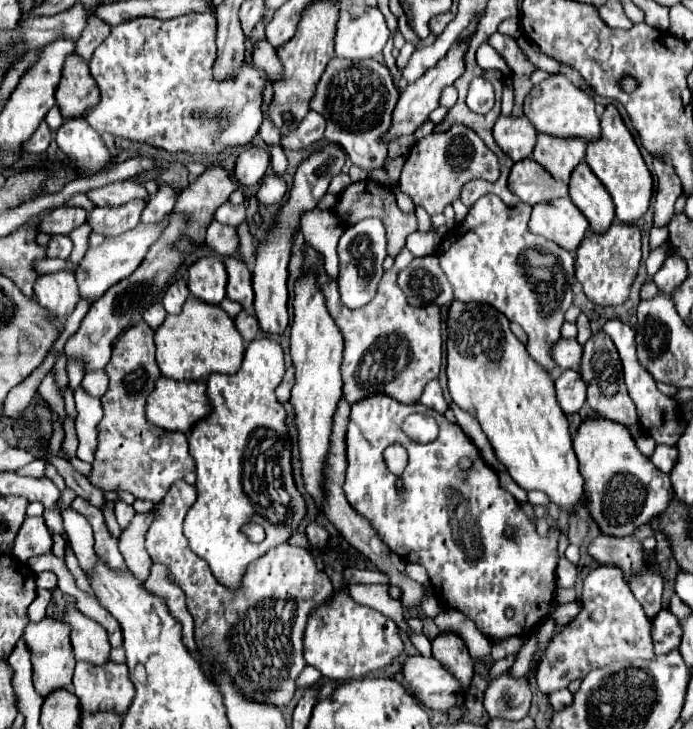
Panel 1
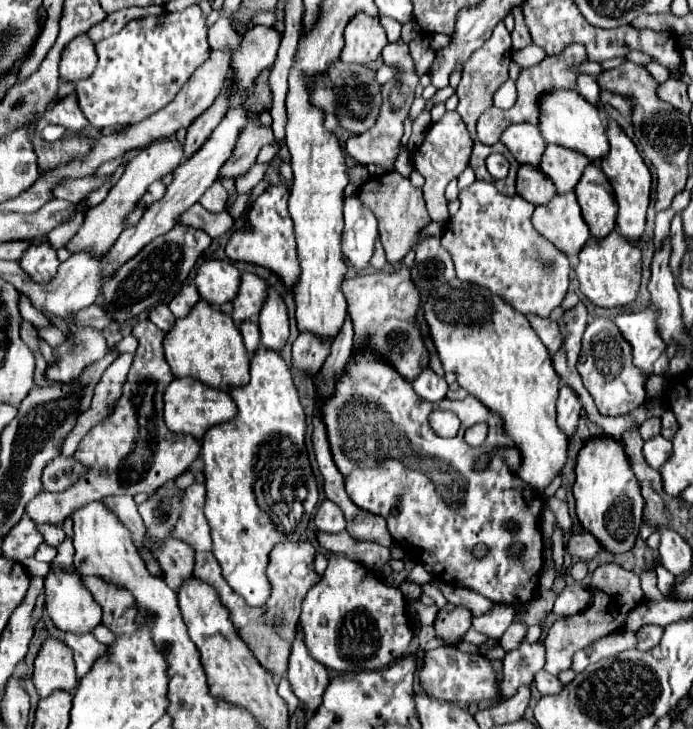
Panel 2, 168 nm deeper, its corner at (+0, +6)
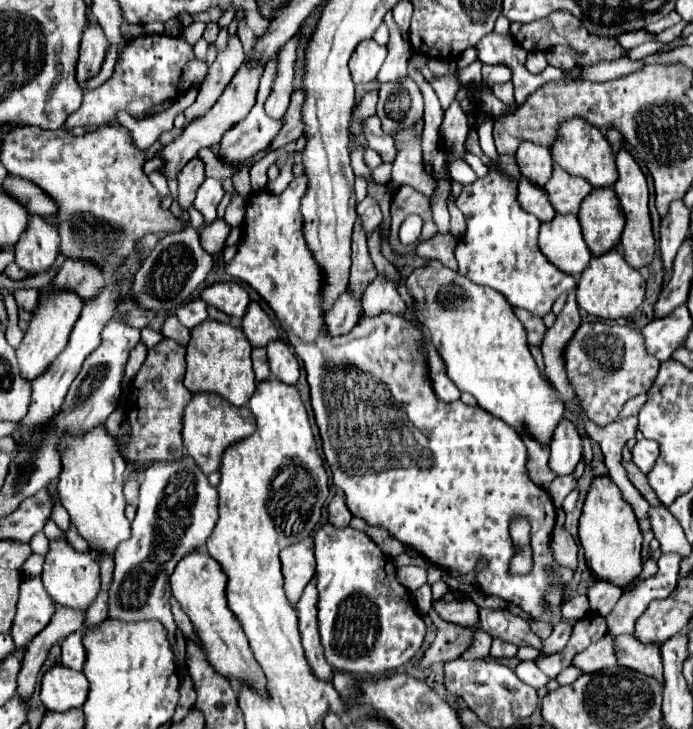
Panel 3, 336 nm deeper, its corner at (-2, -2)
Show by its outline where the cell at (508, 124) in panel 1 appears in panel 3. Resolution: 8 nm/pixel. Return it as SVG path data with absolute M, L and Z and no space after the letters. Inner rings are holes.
M522 141L516 151L516 163L520 167L520 173L538 187L544 187L548 183L554 167L550 149L532 141Z

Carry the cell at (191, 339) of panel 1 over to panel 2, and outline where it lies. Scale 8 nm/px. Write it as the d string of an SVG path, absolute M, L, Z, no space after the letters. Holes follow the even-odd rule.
M200 301L184 319L176 319L174 329L166 335L164 353L174 377L194 377L208 387L226 393L250 381L250 357L240 331L236 329L230 315L224 315L206 301Z

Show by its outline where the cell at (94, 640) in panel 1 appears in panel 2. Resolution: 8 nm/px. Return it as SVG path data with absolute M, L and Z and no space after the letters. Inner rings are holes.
M50 571L44 577L44 595L46 595L46 611L54 625L62 631L76 631L88 633L102 621L102 609L94 601L92 593L82 583L80 573L66 573L66 571Z

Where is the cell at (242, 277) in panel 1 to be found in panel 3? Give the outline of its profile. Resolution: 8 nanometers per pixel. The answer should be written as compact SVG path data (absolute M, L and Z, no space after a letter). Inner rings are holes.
M256 301L248 305L248 313L242 317L242 331L254 347L264 347L268 341L280 337L272 319Z

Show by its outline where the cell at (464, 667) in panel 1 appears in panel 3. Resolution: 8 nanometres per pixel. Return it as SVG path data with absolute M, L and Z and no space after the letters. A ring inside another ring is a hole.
M446 593L440 601L436 601L434 611L440 615L440 619L460 627L478 625L478 607L470 599L456 593Z

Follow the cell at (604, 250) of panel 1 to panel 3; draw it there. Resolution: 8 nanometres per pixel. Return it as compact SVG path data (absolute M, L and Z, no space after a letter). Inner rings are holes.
M612 249L600 257L592 257L590 265L582 271L578 285L576 285L576 299L578 305L598 319L618 319L628 317L638 305L644 301L646 281L640 271L632 269L618 249Z

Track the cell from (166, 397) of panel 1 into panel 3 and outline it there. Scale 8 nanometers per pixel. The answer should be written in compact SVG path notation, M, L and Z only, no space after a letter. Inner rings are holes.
M192 393L192 401L184 407L184 417L182 417L184 449L196 461L196 465L200 465L204 475L218 471L224 449L248 437L250 433L254 433L254 429L256 429L256 423L246 405L234 407L216 393Z

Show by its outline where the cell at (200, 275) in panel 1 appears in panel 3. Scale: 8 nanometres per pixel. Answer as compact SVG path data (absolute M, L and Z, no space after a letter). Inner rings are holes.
M224 281L224 283L214 283L206 287L200 297L210 305L220 311L224 311L230 317L242 317L246 313L246 307L250 303L248 291L238 285L236 281Z

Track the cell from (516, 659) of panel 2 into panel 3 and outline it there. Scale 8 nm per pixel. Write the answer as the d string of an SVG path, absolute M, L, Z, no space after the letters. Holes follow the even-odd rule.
M568 623L554 625L552 635L548 639L544 639L544 643L542 643L542 657L562 651L564 645L568 643L568 639L570 639L570 631L572 631L572 627Z

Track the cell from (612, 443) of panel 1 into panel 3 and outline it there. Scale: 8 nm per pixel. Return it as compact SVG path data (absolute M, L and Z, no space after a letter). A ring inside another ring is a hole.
M608 475L594 477L594 481L590 483L580 515L578 535L584 547L588 567L598 579L624 587L642 571L642 533L638 529L638 519L634 515L634 509L628 505L628 501L624 501L620 489L616 489L614 481L610 481Z

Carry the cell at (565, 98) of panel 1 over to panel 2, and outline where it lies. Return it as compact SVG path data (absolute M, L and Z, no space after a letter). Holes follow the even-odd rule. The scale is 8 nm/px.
M558 89L558 91L542 97L542 101L540 101L540 131L542 131L542 137L546 139L546 143L574 149L574 151L586 155L590 159L590 163L598 163L598 161L602 161L602 157L606 157L610 153L608 137L604 135L606 127L604 127L604 121L598 117L598 109L594 105L590 105L576 91Z

